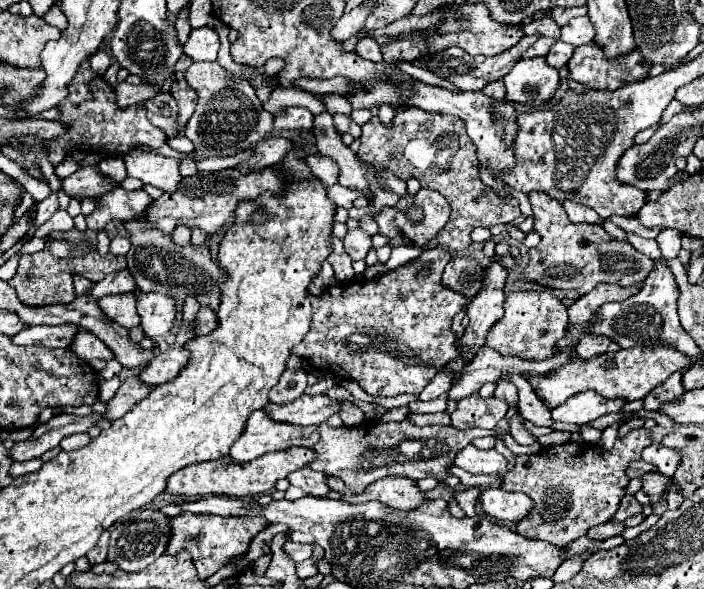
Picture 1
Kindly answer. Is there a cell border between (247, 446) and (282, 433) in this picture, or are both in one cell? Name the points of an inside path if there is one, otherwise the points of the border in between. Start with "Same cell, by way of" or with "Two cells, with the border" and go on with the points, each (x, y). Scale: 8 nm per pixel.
Same cell, by way of (273, 431)

